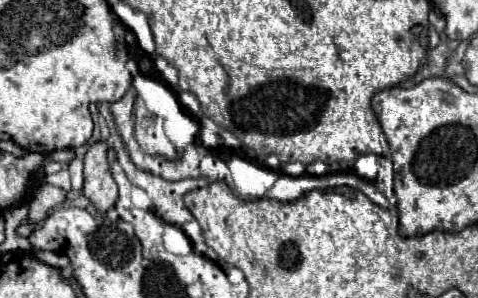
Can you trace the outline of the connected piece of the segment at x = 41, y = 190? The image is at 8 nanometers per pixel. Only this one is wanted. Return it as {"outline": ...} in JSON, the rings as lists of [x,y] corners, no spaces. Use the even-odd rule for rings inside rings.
{"outline":[[[39,183],[39,187],[35,189],[33,193],[33,199],[31,199],[31,209],[29,209],[29,225],[21,225],[17,229],[17,233],[21,237],[27,237],[31,233],[31,225],[33,223],[39,223],[51,209],[63,205],[67,201],[67,191],[61,189],[61,187],[55,187],[55,185],[49,185],[49,183]]]}

